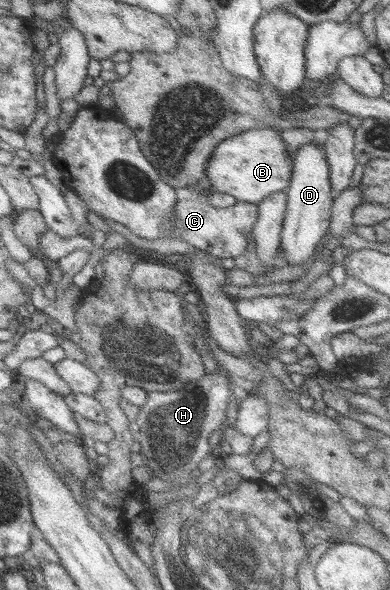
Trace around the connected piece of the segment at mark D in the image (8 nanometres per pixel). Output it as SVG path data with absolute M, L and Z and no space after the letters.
M311 142L301 145L291 161L292 171L284 191L286 203L278 248L283 251L287 265L301 266L311 261L315 247L326 236L333 194L330 192L329 169L322 145Z

